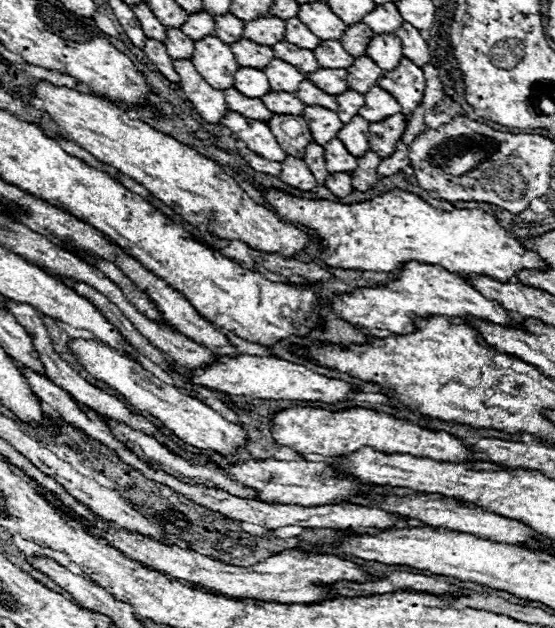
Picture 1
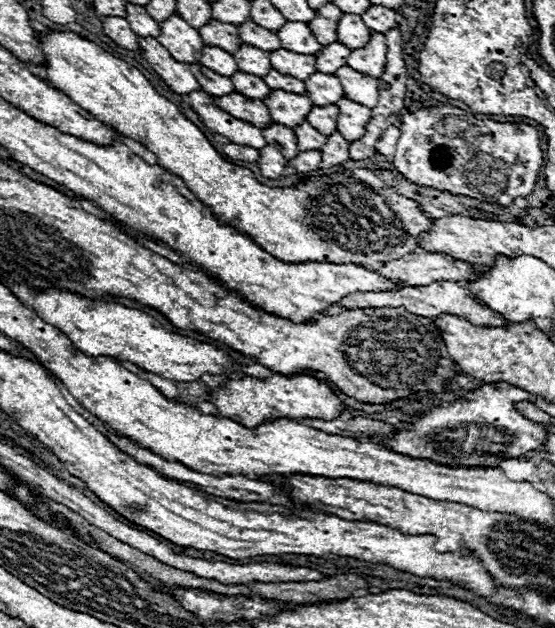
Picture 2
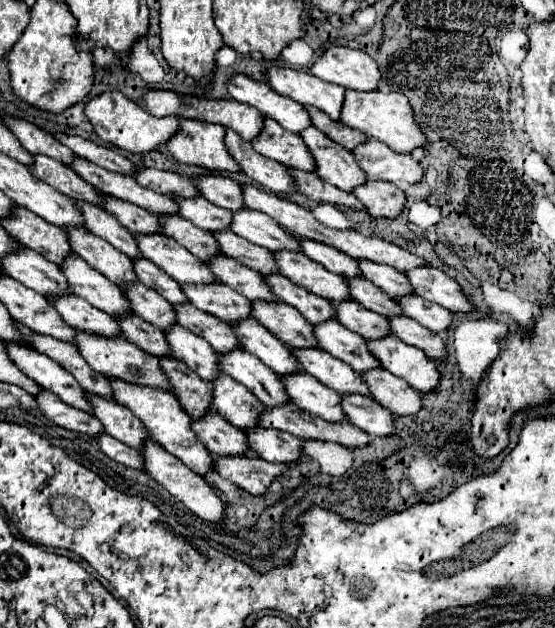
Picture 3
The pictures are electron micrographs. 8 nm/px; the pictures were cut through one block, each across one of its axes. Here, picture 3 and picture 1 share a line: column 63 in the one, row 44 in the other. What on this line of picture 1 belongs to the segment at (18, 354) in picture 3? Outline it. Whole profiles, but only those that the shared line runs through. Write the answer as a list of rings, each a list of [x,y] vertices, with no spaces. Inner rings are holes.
[[[374,34],[374,38],[368,42],[366,56],[372,56],[372,60],[376,60],[376,64],[380,64],[380,68],[392,70],[398,66],[400,58],[402,58],[402,44],[394,34],[392,36]]]

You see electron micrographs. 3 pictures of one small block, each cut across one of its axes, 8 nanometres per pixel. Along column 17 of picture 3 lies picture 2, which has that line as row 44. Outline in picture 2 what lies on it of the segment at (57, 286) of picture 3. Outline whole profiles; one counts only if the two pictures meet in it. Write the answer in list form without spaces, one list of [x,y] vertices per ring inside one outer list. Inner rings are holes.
[[[252,20],[236,26],[236,30],[238,30],[240,40],[242,40],[244,44],[252,44],[252,46],[256,46],[256,48],[260,48],[260,50],[266,50],[266,52],[272,52],[272,50],[280,48],[278,36],[276,36],[274,32],[262,28],[262,26],[258,26],[258,24],[254,24]]]

